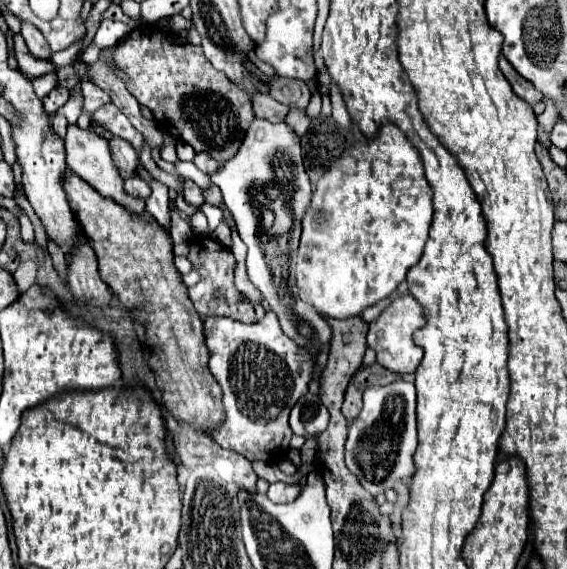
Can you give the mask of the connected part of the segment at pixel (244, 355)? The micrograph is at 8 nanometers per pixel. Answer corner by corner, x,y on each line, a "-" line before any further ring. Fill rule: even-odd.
265,311
259,323
245,325
229,317
205,317
205,337
211,351
211,373
223,389
227,419
211,431
211,437
225,449
243,455
249,461
275,461
289,447
289,411
301,395
307,393
307,381
313,379
313,365
299,363
295,343
283,335
273,311

